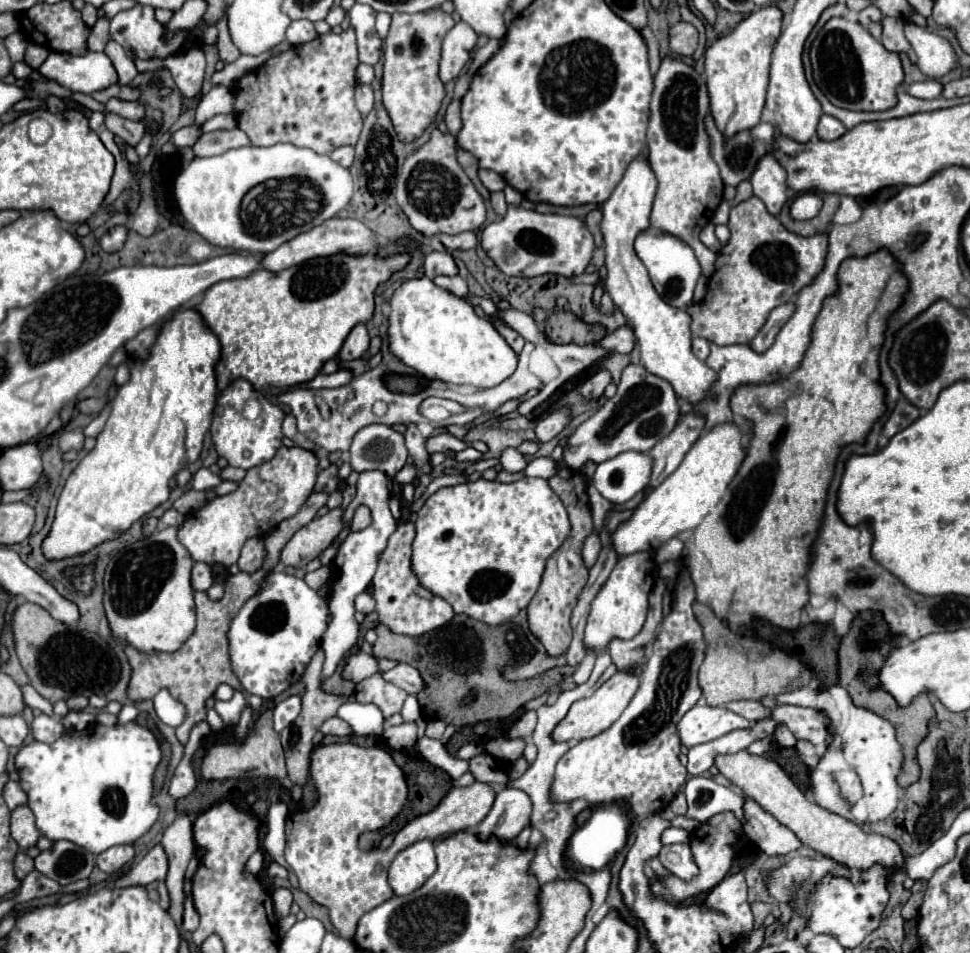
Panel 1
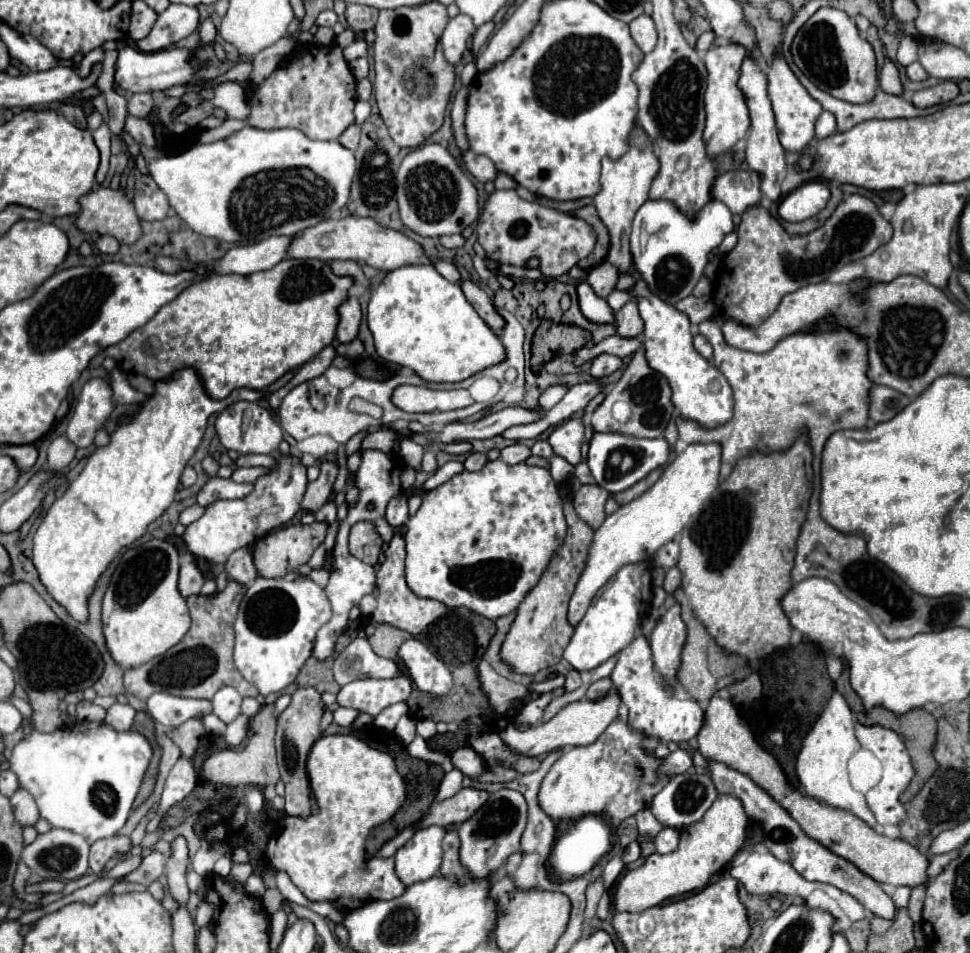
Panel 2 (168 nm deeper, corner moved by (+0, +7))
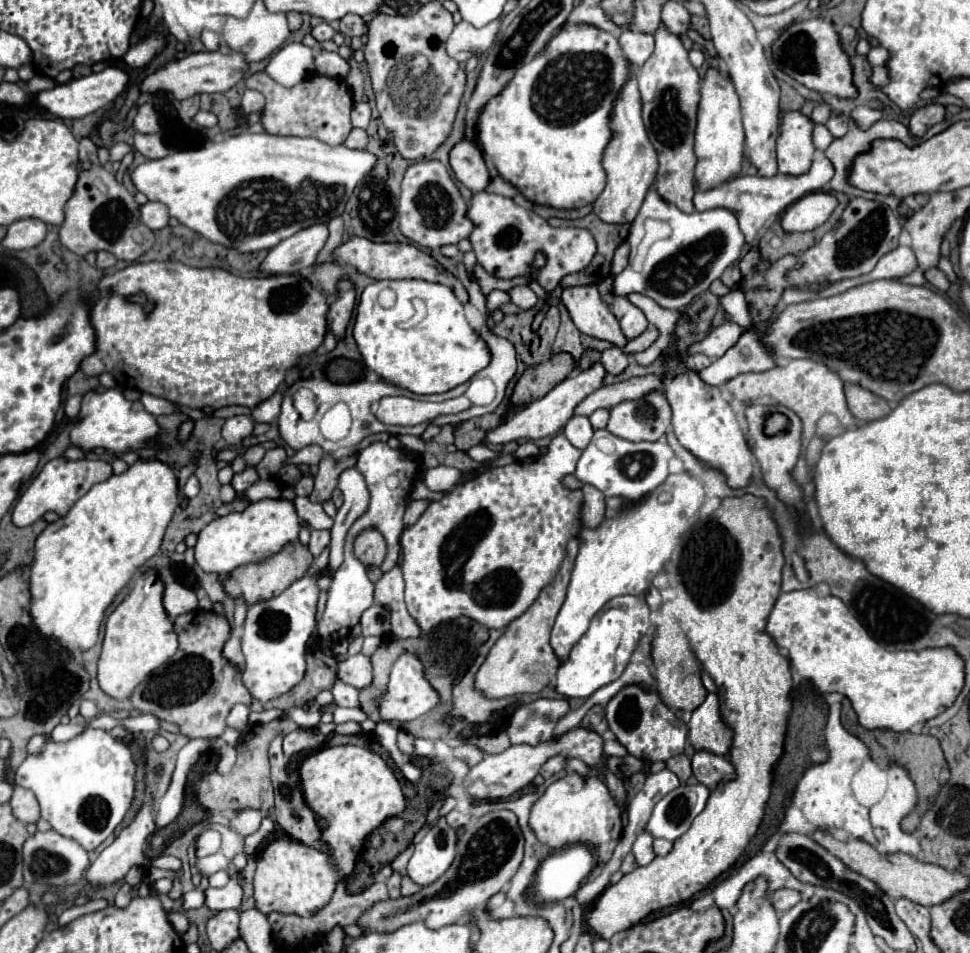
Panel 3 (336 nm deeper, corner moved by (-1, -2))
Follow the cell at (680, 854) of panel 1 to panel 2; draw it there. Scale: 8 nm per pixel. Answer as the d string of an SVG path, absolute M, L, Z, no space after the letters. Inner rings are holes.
M663 828L655 838L655 848L659 854L669 854L679 844L679 832L675 828Z

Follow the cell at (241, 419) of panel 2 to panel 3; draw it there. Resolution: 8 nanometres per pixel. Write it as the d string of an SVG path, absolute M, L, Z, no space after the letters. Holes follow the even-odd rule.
M236 415L236 417L226 419L226 423L222 427L222 437L228 445L240 445L246 437L252 435L252 429L254 429L252 417Z

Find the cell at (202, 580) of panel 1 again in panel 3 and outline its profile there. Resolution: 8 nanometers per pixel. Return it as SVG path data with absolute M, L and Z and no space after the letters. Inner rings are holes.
M170 579L166 583L166 591L164 591L164 607L172 619L176 619L182 613L192 613L198 609L196 591L188 589L186 585L182 585L176 579Z

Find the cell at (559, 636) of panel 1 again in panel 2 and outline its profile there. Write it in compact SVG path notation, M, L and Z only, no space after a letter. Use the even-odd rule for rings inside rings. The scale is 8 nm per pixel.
M561 486L561 496L565 498L567 532L573 532L573 534L569 534L563 548L559 550L557 558L543 572L539 584L525 596L525 600L517 608L511 630L507 632L507 636L501 644L501 660L517 674L533 676L543 668L555 666L563 656L563 648L569 644L569 640L573 636L573 626L567 624L567 600L571 598L571 592L575 590L575 580L583 572L587 548L591 546L593 528L589 528L575 514L573 504L569 500L569 490L565 486ZM577 532L581 532L581 534L577 534ZM575 542L581 542L581 544L575 544Z

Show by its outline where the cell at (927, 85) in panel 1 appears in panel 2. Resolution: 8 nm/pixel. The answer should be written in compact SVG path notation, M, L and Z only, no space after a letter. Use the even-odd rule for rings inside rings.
M885 60L883 68L879 74L879 88L887 94L903 94L903 86L899 70L895 61Z

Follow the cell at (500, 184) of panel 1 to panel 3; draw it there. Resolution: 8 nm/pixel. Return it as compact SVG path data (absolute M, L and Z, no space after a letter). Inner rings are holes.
M460 141L450 153L450 167L456 179L474 193L484 191L490 183L490 175L480 149L472 141Z

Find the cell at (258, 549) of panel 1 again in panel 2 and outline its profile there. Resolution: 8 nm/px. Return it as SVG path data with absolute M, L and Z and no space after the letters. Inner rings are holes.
M239 548L235 550L229 560L225 562L225 572L229 576L229 580L249 588L253 584L253 580L257 578L253 560L251 560L251 550L249 548Z

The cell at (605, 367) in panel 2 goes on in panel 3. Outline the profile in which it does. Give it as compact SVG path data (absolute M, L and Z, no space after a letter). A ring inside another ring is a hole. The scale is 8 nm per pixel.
M610 347L610 349L602 351L600 363L604 365L606 373L610 373L610 375L620 375L620 373L628 367L628 357L622 353L622 349Z

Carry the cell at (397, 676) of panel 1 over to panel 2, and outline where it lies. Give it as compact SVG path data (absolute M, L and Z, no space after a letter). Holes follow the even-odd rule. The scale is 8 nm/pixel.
M355 638L337 658L333 666L335 682L349 684L359 678L395 678L399 676L399 668L393 660L377 656L367 638Z

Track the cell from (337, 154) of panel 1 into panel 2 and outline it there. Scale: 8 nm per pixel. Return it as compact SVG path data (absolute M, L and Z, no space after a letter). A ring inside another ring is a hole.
M351 124L339 138L339 142L345 146L345 148L351 148L355 150L357 144L359 144L359 136L361 136L361 128L357 124Z

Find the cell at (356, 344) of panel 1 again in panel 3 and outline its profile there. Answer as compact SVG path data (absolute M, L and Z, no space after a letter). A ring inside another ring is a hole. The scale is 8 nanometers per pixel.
M342 281L338 285L338 291L340 291L340 299L330 305L328 317L330 317L330 331L334 333L334 337L344 339L346 327L348 327L357 306L356 292L352 283L348 283L348 281Z

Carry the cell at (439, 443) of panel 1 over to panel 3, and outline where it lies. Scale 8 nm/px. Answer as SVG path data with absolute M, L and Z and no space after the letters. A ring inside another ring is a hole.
M596 363L596 365L590 367L588 371L580 371L580 373L574 373L574 375L570 375L570 377L566 377L566 379L560 381L550 393L546 393L542 399L532 401L526 409L518 411L516 415L512 415L512 417L506 419L504 423L500 423L500 425L494 427L492 431L488 431L486 437L484 437L484 443L506 445L506 443L518 441L518 439L540 439L540 437L556 435L556 433L566 425L566 421L572 417L574 407L576 407L586 395L590 395L592 391L596 391L596 389L602 385L604 375L606 375L604 367L602 367L600 363Z

